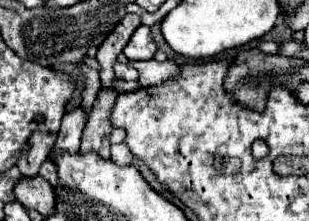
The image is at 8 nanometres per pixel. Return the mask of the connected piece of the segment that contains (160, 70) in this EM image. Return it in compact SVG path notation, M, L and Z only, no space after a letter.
M149 59L149 61L137 61L133 65L139 69L139 85L141 87L153 87L157 83L167 81L169 77L177 77L177 73L169 67L169 61L157 63L155 59Z

